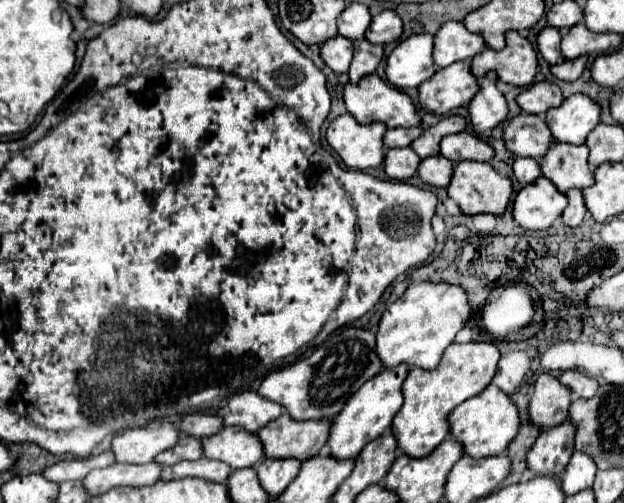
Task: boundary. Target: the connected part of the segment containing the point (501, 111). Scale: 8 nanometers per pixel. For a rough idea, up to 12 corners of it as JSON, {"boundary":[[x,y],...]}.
{"boundary":[[498,75],[480,79],[482,93],[468,105],[476,135],[508,117]]}

